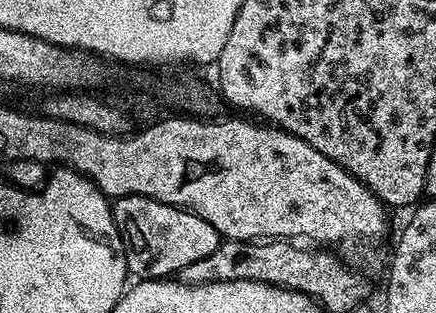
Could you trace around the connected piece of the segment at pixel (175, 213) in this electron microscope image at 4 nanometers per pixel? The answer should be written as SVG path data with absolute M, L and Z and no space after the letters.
M123 195L112 203L112 216L124 242L128 274L140 281L179 276L186 265L194 265L194 261L210 257L222 242L222 236L210 221L198 217L193 211L150 197Z

